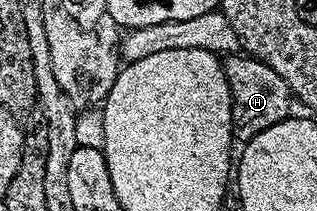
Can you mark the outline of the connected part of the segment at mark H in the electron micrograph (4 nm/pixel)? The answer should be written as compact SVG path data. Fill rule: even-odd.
M232 53L223 60L226 81L232 94L232 126L237 140L247 141L258 137L262 129L278 125L278 121L288 119L294 96L286 81L268 64L247 53Z

